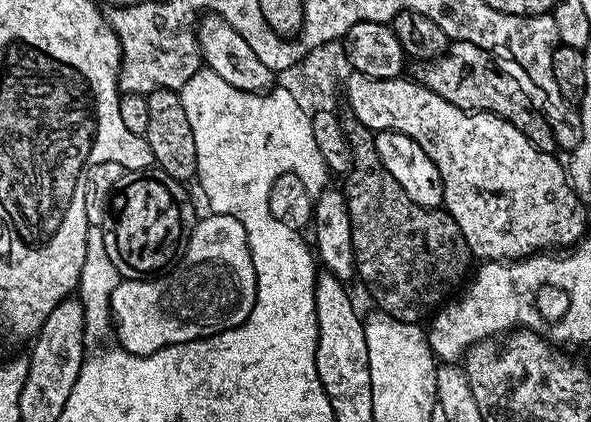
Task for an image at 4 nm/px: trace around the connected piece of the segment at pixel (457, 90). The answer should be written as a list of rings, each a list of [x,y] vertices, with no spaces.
[[[452,41],[448,52],[436,60],[424,61],[418,68],[421,69],[415,73],[416,79],[427,90],[439,94],[439,98],[468,112],[493,112],[521,128],[539,150],[551,153],[558,151],[555,134],[545,120],[544,111],[535,107],[527,94],[523,94],[519,82],[515,82],[515,78],[511,78],[508,72],[502,72],[496,59],[487,50],[475,46],[475,42]]]

